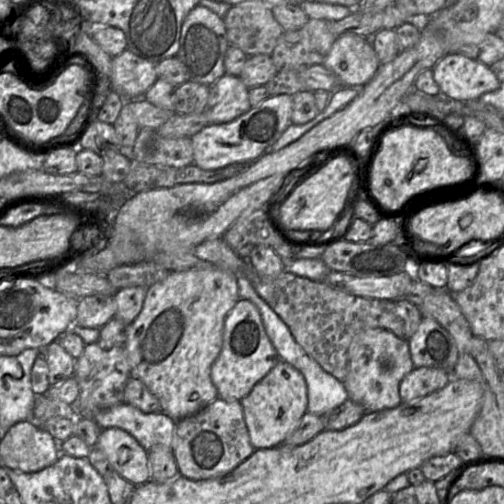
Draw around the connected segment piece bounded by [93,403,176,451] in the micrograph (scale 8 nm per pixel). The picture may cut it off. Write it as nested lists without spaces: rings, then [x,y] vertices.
[[[121,403],[99,412],[93,417],[93,421],[101,429],[120,428],[126,431],[133,436],[146,451],[151,450],[154,446],[167,446],[172,448],[176,421],[163,412],[144,413],[129,404]]]

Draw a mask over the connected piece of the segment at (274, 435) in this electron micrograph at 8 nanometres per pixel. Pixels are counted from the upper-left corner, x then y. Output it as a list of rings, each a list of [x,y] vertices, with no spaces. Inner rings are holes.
[[[280,360],[269,373],[252,388],[250,393],[241,399],[240,403],[252,446],[256,450],[275,448],[285,442],[307,412],[308,397],[305,378],[302,373],[292,365]]]

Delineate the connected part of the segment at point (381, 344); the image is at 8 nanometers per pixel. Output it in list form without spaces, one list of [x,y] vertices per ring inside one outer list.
[[[371,328],[356,334],[348,348],[348,374],[343,385],[348,393],[348,398],[361,405],[366,413],[395,408],[401,403],[399,384],[403,377],[414,368],[408,340],[398,338],[383,328]]]

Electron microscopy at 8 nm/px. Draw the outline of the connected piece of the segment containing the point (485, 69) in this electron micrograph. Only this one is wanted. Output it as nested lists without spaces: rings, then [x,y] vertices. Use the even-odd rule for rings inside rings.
[[[447,53],[432,71],[440,93],[461,102],[476,100],[501,85],[489,66],[461,53]]]

